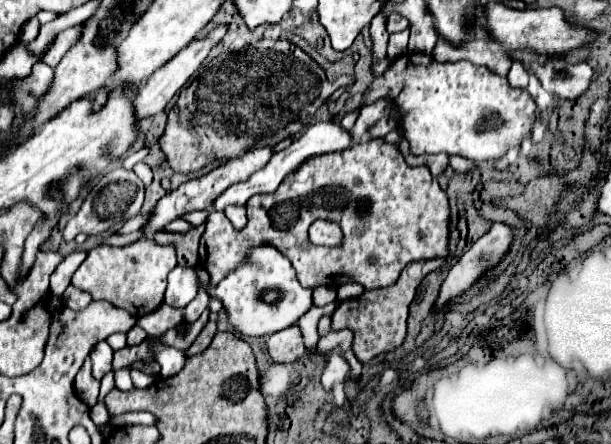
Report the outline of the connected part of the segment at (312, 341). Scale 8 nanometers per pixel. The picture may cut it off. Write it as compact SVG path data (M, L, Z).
M330 303L330 305L326 305L326 307L310 307L310 309L296 321L296 325L298 325L300 331L302 331L302 337L304 337L304 345L306 345L306 347L316 347L316 343L318 343L318 339L320 339L320 337L318 337L318 331L316 331L318 319L320 319L322 315L332 315L334 309L336 309L334 303Z

